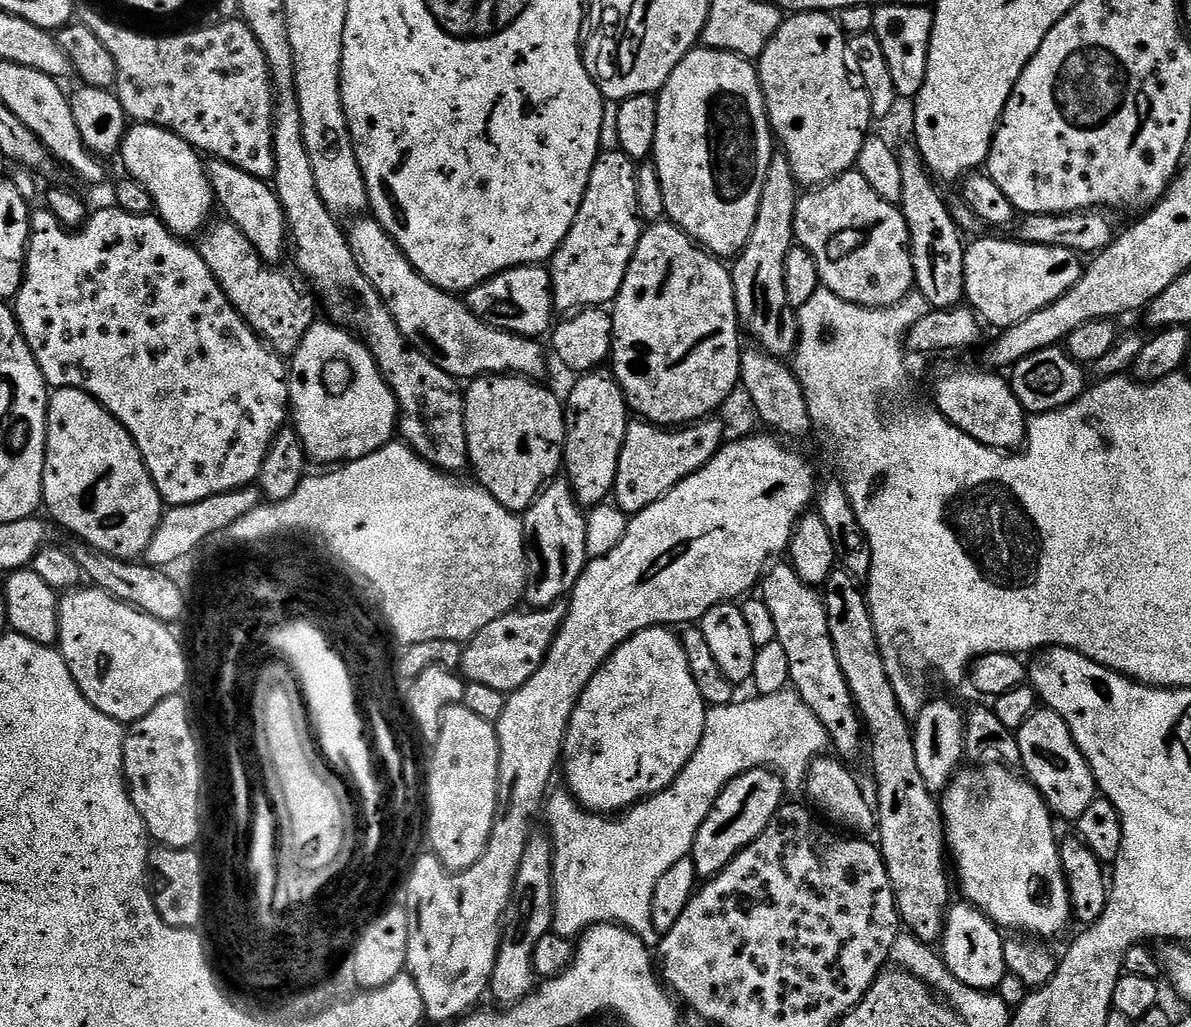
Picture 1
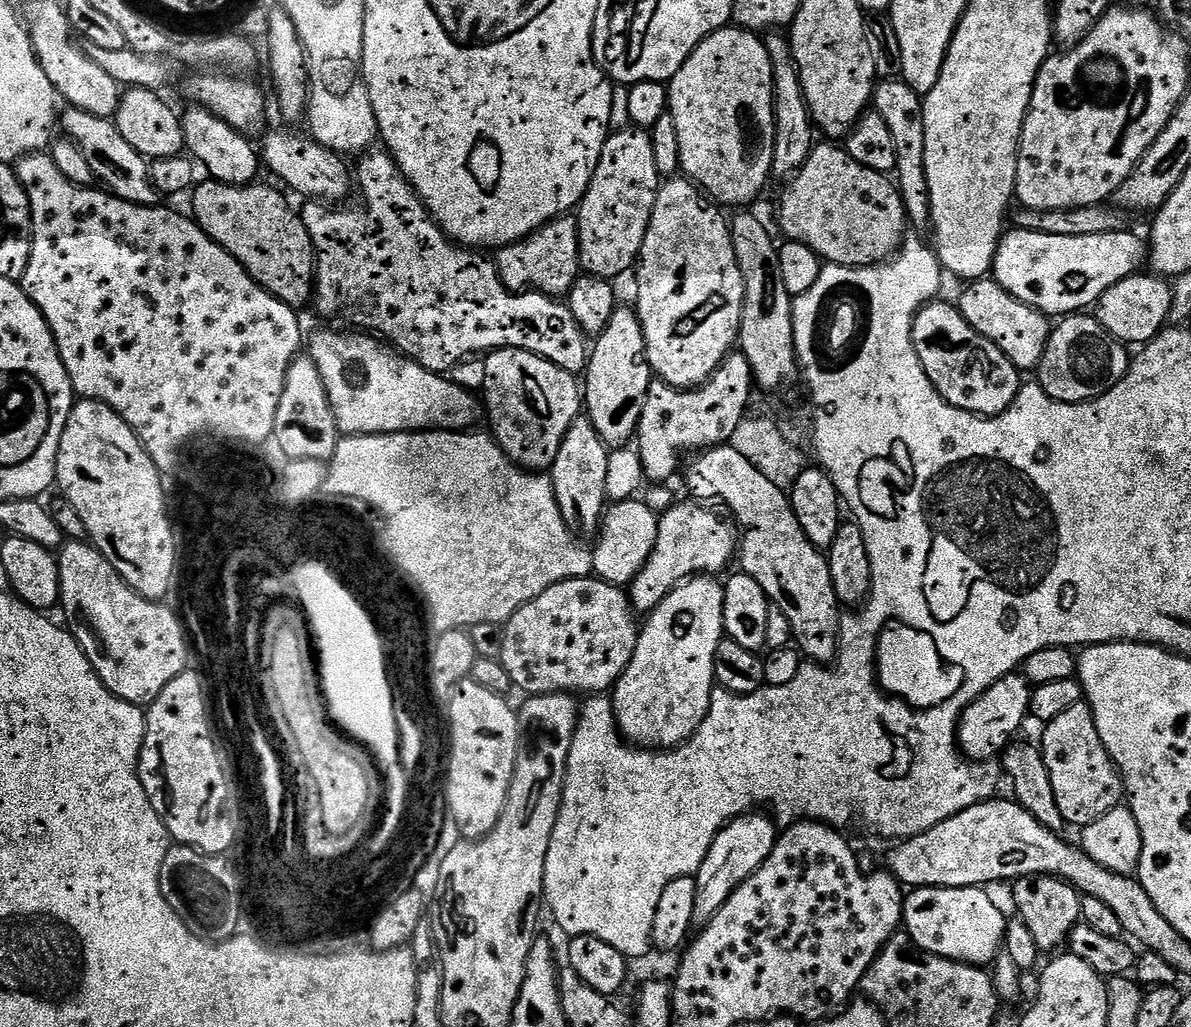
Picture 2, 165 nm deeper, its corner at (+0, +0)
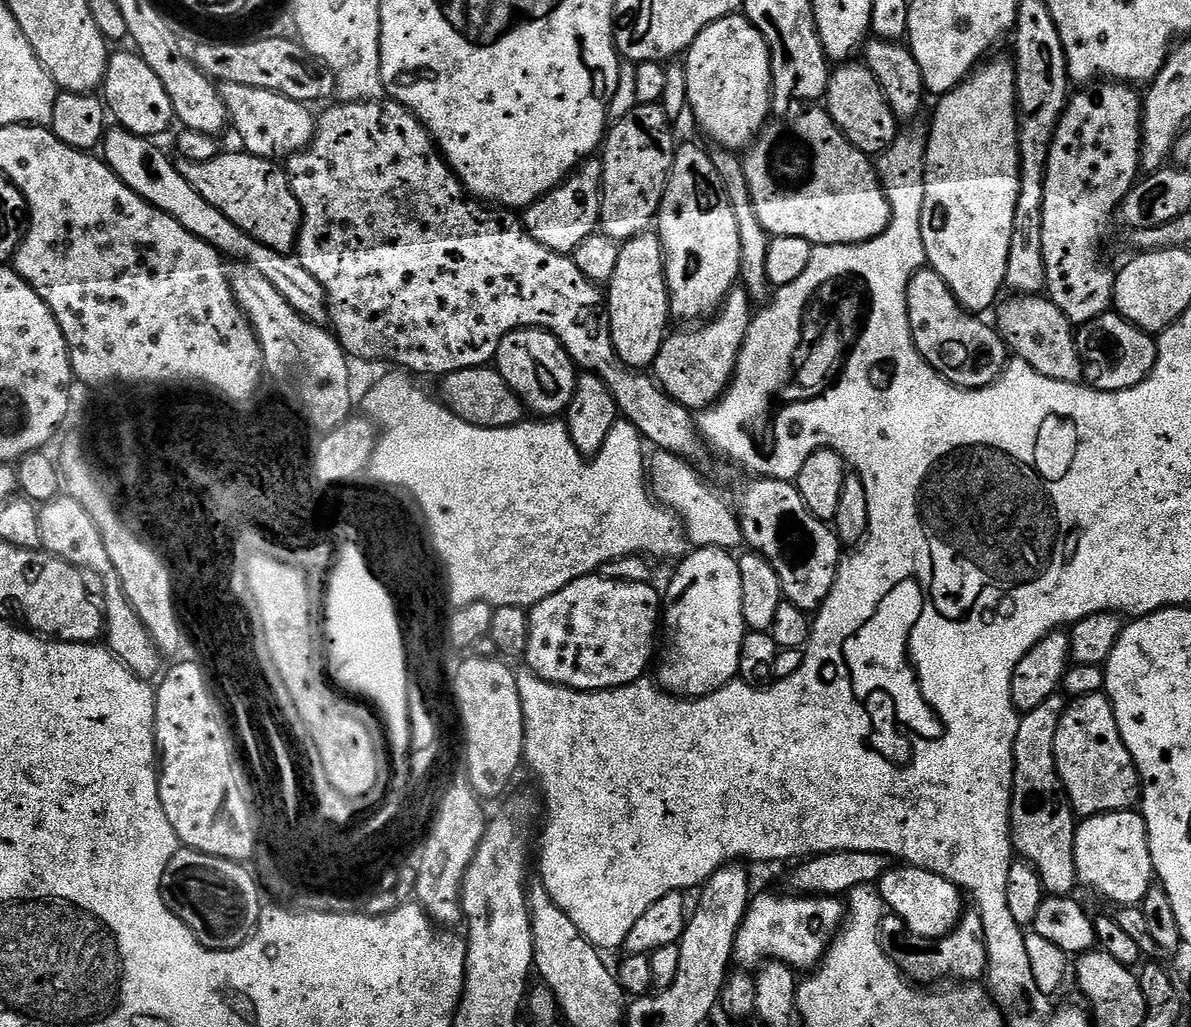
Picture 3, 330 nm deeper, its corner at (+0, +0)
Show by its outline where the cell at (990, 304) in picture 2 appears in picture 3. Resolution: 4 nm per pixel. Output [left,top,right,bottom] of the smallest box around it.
[997,295,1084,384]

